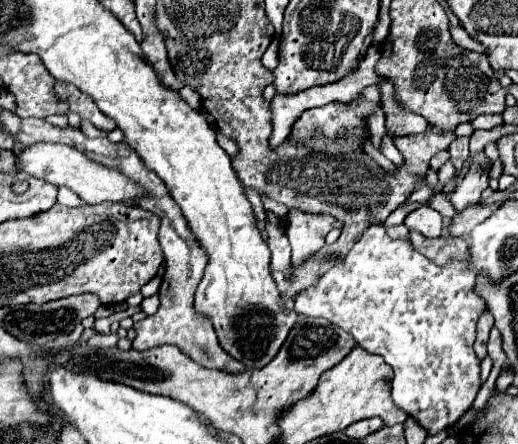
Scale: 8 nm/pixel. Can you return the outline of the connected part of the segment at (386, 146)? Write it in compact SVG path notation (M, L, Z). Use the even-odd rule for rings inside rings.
M384 134L382 138L384 138L384 140L382 140L382 144L380 144L380 152L382 152L388 160L392 160L394 164L400 164L400 162L402 162L402 156L400 156L400 152L394 148L392 138L390 138L388 134Z

